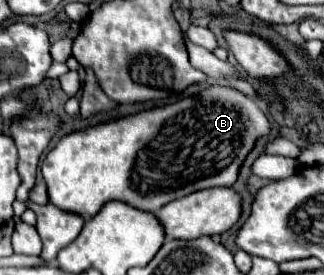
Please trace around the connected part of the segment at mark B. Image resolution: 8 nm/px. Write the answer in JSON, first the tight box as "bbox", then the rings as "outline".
{"bbox":[42,86,270,218],"outline":[[[208,86],[174,104],[156,106],[62,136],[42,162],[42,176],[48,186],[50,202],[84,218],[92,218],[110,200],[122,200],[140,210],[158,212],[164,204],[196,190],[232,186],[238,180],[246,156],[262,136],[270,136],[270,130],[268,116],[254,98],[228,86]]]}

